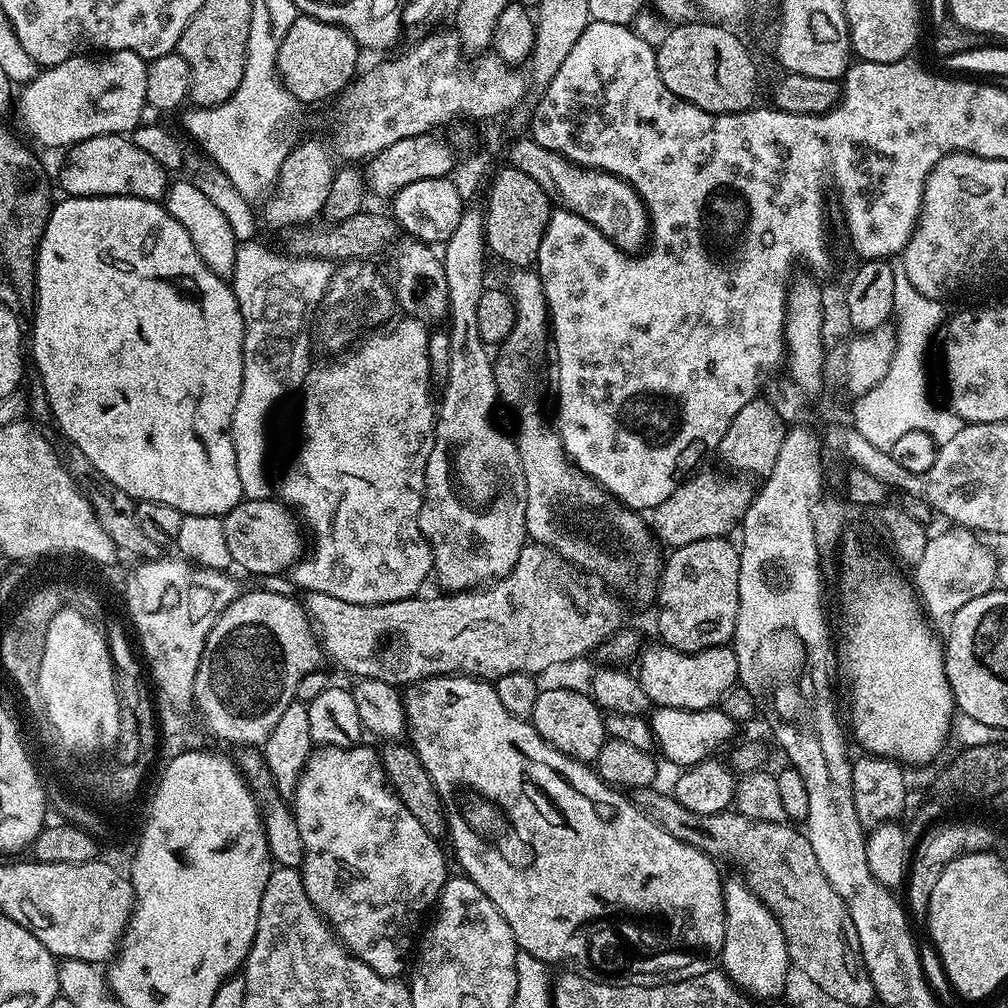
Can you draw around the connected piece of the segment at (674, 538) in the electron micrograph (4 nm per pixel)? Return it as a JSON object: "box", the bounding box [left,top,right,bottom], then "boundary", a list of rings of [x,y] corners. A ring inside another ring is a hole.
{"box":[650,472,754,550],"boundary":[[[702,472],[689,475],[683,484],[676,487],[674,494],[666,498],[666,502],[658,502],[658,506],[650,509],[652,535],[665,549],[671,550],[690,546],[690,542],[727,537],[728,531],[743,521],[746,510],[752,504],[754,488],[748,485],[751,483],[747,479],[723,480],[720,476]]]}

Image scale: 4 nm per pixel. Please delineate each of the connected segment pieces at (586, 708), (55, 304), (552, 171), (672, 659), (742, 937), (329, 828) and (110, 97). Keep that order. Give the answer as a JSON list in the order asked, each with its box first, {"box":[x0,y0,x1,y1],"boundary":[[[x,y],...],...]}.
[{"box":[530,686,606,762],"boundary":[[[544,686],[538,694],[538,702],[534,702],[530,723],[554,750],[566,754],[571,760],[594,762],[606,739],[604,717],[601,708],[587,691],[575,692],[572,688]]]},{"box":[30,196,244,517],"boundary":[[[68,196],[64,201],[57,203],[49,214],[49,220],[46,222],[45,232],[41,236],[41,242],[36,250],[36,291],[34,305],[36,304],[36,321],[32,324],[32,336],[30,332],[30,360],[36,363],[36,368],[40,371],[40,384],[44,387],[44,396],[48,399],[48,404],[52,407],[52,416],[56,419],[58,427],[64,431],[64,436],[69,441],[71,447],[77,448],[86,456],[91,464],[91,471],[99,474],[114,486],[120,487],[129,496],[137,501],[153,500],[154,502],[166,502],[166,506],[174,506],[178,511],[189,516],[194,514],[206,514],[207,516],[223,517],[234,506],[238,506],[243,497],[242,482],[238,478],[238,462],[236,461],[236,451],[234,442],[229,429],[232,427],[232,416],[236,413],[236,407],[240,402],[242,394],[242,378],[244,377],[244,323],[240,307],[236,301],[236,296],[232,293],[231,283],[225,277],[214,274],[206,262],[194,250],[194,242],[190,242],[190,234],[182,230],[178,222],[164,207],[163,203],[154,200],[143,200],[133,196]]]},{"box":[507,136,650,254],"boundary":[[[525,136],[514,141],[508,150],[507,163],[527,174],[549,194],[556,192],[555,199],[561,200],[567,211],[578,214],[590,222],[614,247],[624,254],[636,254],[649,243],[650,221],[648,210],[640,195],[622,178],[595,168],[583,168],[573,164],[554,151],[538,146],[536,140]]]},{"box":[638,642,738,710],"boundary":[[[656,642],[653,648],[645,647],[638,657],[638,679],[642,690],[646,690],[649,701],[656,708],[677,708],[678,710],[706,710],[717,707],[724,695],[738,684],[738,658],[736,649],[731,646],[707,648],[701,652],[680,652],[669,648],[663,642]]]},{"box":[718,879,790,1001],"boundary":[[[735,879],[723,881],[724,945],[718,949],[718,956],[724,963],[722,971],[741,992],[757,1001],[783,997],[790,961],[782,926],[770,909],[748,889],[743,879]]]},{"box":[290,747,450,977],"boundary":[[[317,747],[308,757],[300,781],[290,800],[291,815],[298,822],[298,834],[302,834],[304,862],[298,871],[306,886],[310,902],[328,921],[337,940],[352,953],[383,976],[403,977],[407,952],[414,948],[411,936],[424,911],[433,907],[443,886],[450,877],[444,861],[441,841],[426,834],[418,818],[402,806],[395,792],[384,777],[377,749]]]},{"box":[14,52,149,149],"boundary":[[[110,52],[107,54],[100,54],[93,58],[88,54],[81,54],[79,56],[71,56],[66,62],[61,64],[53,64],[45,67],[43,70],[37,71],[36,75],[19,89],[18,95],[14,100],[14,112],[24,119],[24,128],[41,144],[44,148],[61,148],[67,149],[74,144],[81,144],[86,138],[94,138],[95,136],[115,136],[117,134],[131,133],[137,125],[141,123],[140,115],[146,112],[146,105],[148,99],[146,98],[146,74],[148,73],[149,61],[144,60],[138,54],[133,52]]]}]

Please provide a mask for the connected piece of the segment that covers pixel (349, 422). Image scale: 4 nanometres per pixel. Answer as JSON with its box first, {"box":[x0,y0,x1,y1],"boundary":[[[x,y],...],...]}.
{"box":[278,318,438,604],"boundary":[[[400,318],[400,321],[398,320],[383,330],[373,331],[371,333],[373,336],[368,341],[365,339],[355,350],[349,351],[339,358],[329,359],[332,361],[322,365],[321,368],[313,367],[309,371],[308,379],[304,382],[302,395],[299,397],[299,399],[301,398],[300,445],[297,446],[296,457],[289,462],[284,477],[278,480],[278,496],[289,509],[300,508],[298,516],[303,527],[307,531],[308,528],[312,531],[312,540],[310,536],[311,548],[313,544],[312,553],[310,553],[310,548],[307,555],[293,564],[290,569],[290,577],[292,576],[293,582],[298,587],[304,588],[305,593],[330,594],[330,598],[342,598],[342,602],[354,602],[355,604],[385,604],[386,602],[409,600],[411,596],[417,595],[421,591],[420,587],[433,575],[432,547],[429,546],[428,540],[420,529],[420,511],[424,505],[426,462],[430,458],[430,450],[436,441],[436,418],[438,415],[434,396],[432,400],[431,380],[434,380],[434,373],[428,357],[430,332],[415,318]]]}

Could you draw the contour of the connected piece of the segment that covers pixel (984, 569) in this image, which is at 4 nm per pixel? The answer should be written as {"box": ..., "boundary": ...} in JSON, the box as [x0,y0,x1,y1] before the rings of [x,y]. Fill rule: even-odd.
{"box":[914,526,998,618],"boundary":[[[948,526],[945,532],[933,535],[928,541],[920,562],[915,564],[914,592],[929,617],[951,618],[970,598],[993,591],[998,580],[998,560],[980,545],[981,537],[971,528]]]}

